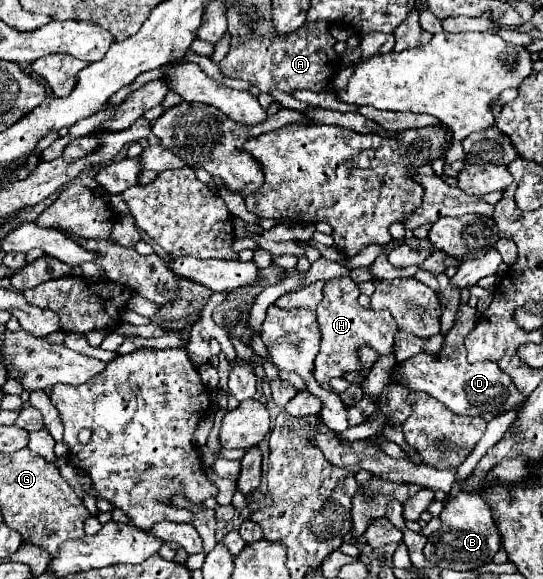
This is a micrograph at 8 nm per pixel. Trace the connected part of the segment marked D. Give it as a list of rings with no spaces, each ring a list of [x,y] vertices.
[[[463,289],[457,323],[445,335],[443,349],[437,355],[417,353],[415,357],[403,361],[403,369],[397,379],[399,383],[407,385],[411,391],[425,391],[433,395],[437,401],[441,401],[445,407],[449,407],[457,415],[479,415],[491,421],[493,417],[505,411],[513,411],[517,405],[525,401],[525,397],[523,393],[519,393],[513,379],[499,367],[499,363],[493,363],[493,361],[467,363],[465,345],[463,345],[463,329],[473,329],[477,321],[475,319],[477,311],[467,305],[467,299],[469,299],[469,291]]]

